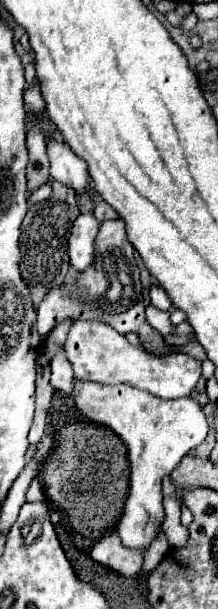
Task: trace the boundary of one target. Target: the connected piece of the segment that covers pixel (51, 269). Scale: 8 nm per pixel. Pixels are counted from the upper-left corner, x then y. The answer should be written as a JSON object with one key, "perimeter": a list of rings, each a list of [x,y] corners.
{"perimeter":[[[50,183],[52,195],[36,205],[30,205],[24,223],[22,223],[22,235],[20,235],[20,273],[22,281],[28,285],[34,309],[38,309],[40,301],[48,295],[50,289],[64,283],[64,277],[68,273],[70,261],[68,261],[68,233],[80,215],[78,203],[76,203],[76,191],[68,189],[60,183]]]}

